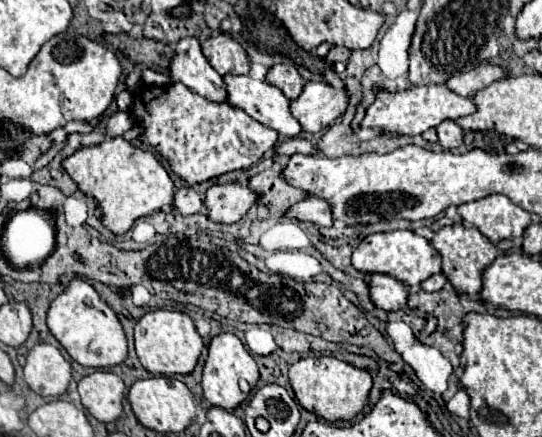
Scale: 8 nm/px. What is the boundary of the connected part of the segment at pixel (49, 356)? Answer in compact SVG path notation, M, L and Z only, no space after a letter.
M40 342L26 356L24 380L44 398L60 396L72 380L72 368L56 346Z

